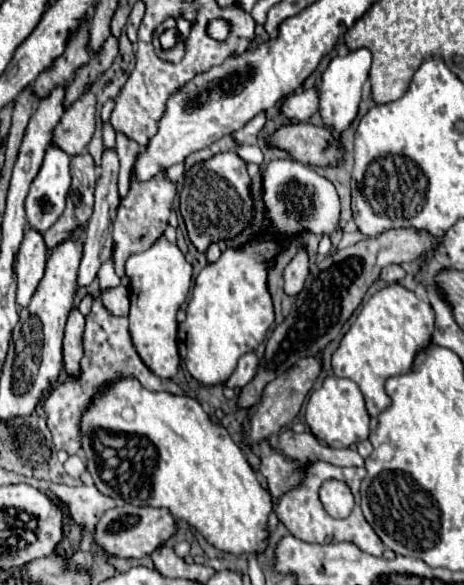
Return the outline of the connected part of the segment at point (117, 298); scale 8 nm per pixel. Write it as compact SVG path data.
M122 285L116 289L110 289L104 293L104 305L112 315L128 315L130 309L130 299L128 299L128 289Z

